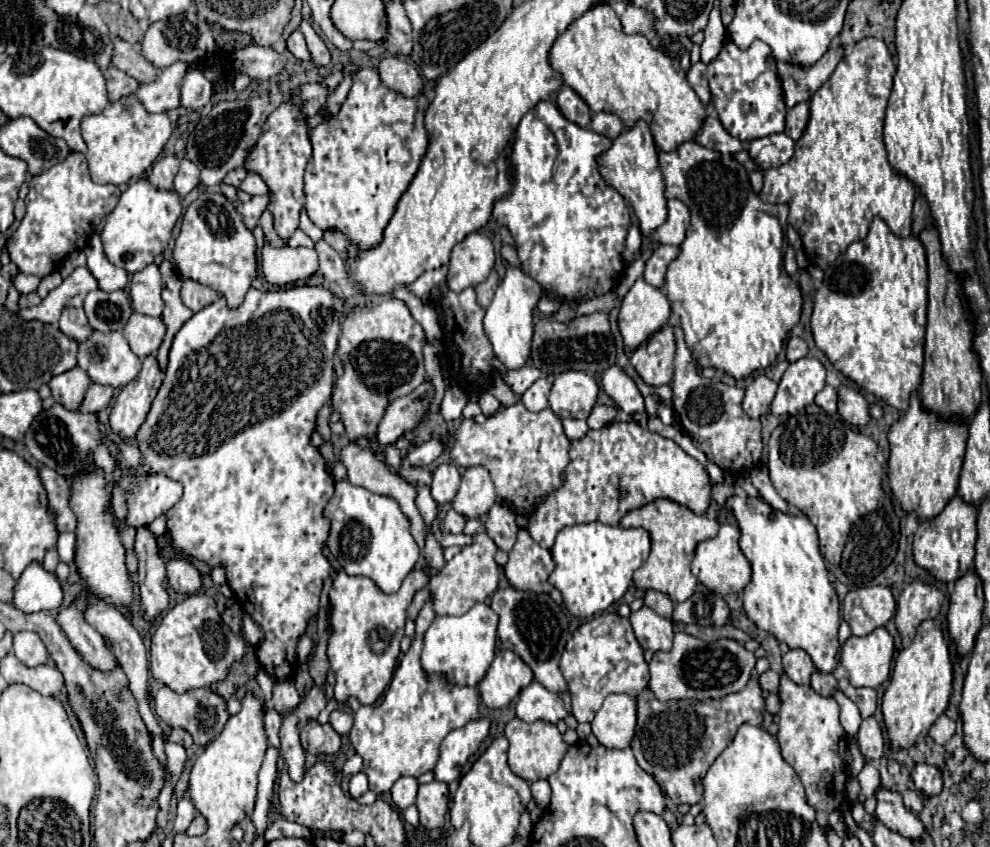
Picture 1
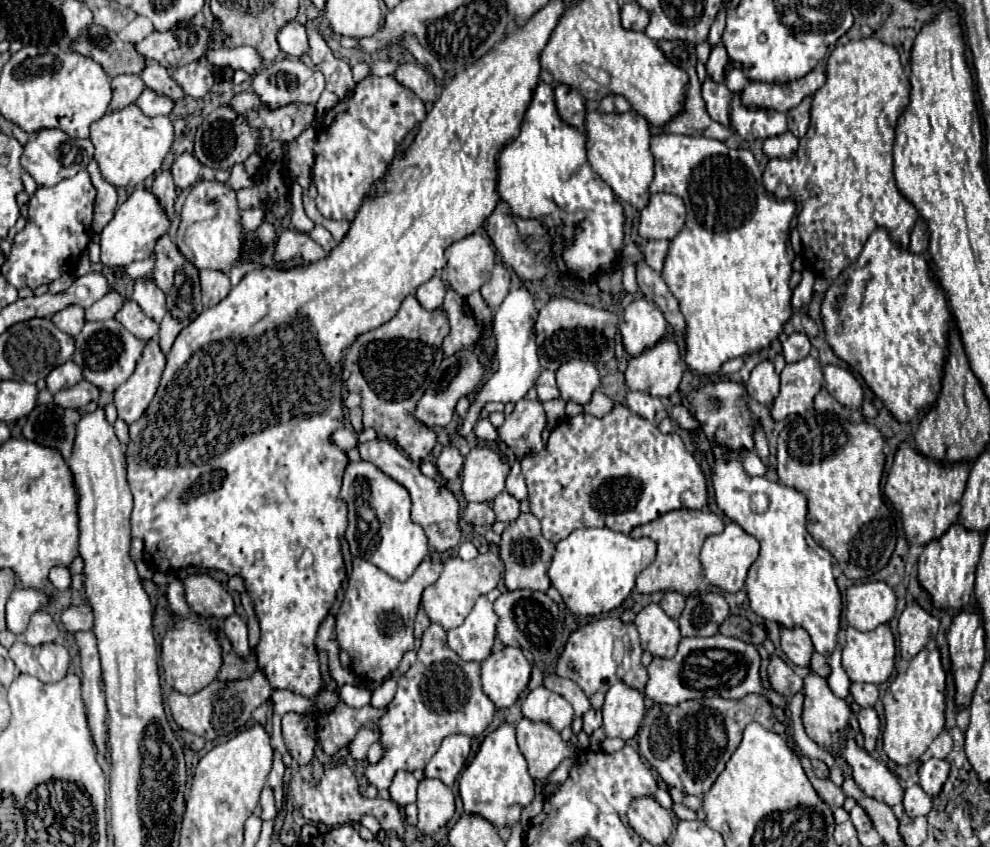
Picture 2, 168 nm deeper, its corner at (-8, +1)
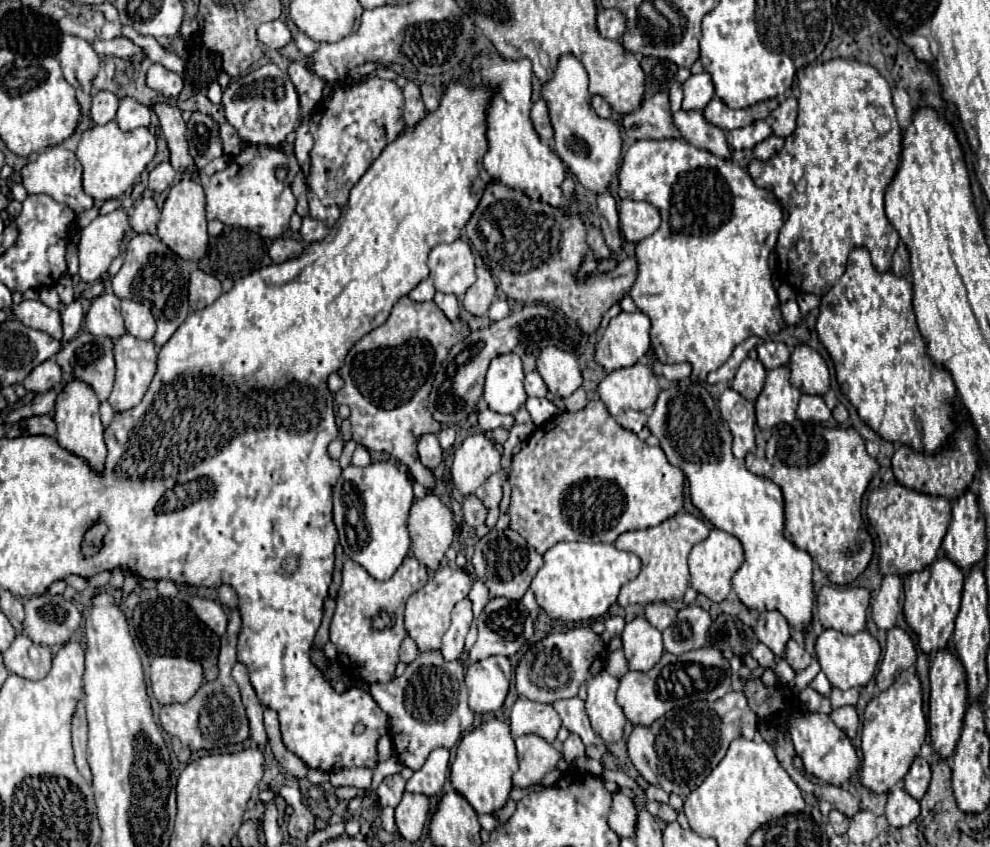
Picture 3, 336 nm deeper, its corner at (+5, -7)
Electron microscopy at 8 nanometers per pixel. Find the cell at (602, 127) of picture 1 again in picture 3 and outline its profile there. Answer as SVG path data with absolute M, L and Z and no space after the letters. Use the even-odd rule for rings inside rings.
M595 95L595 97L591 99L591 107L593 107L593 111L595 111L599 117L603 117L603 119L611 117L611 105L609 105L603 97Z

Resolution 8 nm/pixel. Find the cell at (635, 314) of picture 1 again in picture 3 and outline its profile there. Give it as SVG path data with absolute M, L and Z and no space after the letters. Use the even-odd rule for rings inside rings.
M621 311L617 317L613 317L609 321L607 329L603 331L601 341L595 347L595 363L601 365L605 371L615 371L615 369L635 365L639 361L639 357L643 357L649 351L649 327L651 327L651 323L645 313Z

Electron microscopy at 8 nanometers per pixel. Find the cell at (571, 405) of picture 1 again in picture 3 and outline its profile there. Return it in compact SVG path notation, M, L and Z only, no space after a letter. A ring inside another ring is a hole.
M549 345L537 357L537 371L555 397L567 397L581 387L581 369L575 355Z

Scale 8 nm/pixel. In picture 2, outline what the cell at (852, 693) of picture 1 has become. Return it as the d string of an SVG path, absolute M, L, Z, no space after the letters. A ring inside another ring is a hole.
M852 683L850 693L860 707L874 707L878 701L878 687L870 683Z

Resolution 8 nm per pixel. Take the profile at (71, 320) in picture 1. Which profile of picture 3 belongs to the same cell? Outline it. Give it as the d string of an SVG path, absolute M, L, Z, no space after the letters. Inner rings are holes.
M23 299L19 305L11 307L9 313L11 313L11 317L19 319L27 327L45 331L51 337L61 339L61 317L59 317L59 311L43 305L41 301Z

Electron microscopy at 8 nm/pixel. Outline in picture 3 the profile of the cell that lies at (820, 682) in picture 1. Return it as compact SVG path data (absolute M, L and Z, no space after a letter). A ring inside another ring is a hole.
M789 639L787 641L787 649L785 649L785 659L787 659L787 663L799 673L799 671L803 671L803 669L807 669L809 667L809 663L811 663L811 655L805 651L805 647L803 645L799 645L795 639Z

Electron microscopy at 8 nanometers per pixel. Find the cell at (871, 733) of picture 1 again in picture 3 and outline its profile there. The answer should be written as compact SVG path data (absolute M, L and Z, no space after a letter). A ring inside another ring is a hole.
M845 705L845 707L833 709L833 711L829 713L829 717L831 717L831 721L833 721L839 729L843 729L843 731L847 733L849 739L855 739L857 729L859 729L859 717L857 717L855 707Z

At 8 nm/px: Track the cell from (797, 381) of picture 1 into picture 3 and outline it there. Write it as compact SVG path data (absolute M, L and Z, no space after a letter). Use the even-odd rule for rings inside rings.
M787 367L771 369L767 373L765 387L755 401L759 429L771 429L779 423L791 423L795 419L799 399L801 391L791 387L789 369Z

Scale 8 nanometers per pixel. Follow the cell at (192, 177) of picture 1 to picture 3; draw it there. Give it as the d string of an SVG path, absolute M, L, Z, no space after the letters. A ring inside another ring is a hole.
M161 163L149 173L149 187L147 189L153 191L153 193L161 193L173 183L175 175L177 173L175 173L175 169L169 163Z

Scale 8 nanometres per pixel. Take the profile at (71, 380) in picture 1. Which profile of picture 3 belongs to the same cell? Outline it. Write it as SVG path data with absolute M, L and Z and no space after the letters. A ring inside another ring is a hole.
M51 357L47 361L43 361L43 365L37 365L23 381L21 385L27 391L35 391L35 393L45 393L53 387L57 387L61 383L61 369L57 365L57 361Z

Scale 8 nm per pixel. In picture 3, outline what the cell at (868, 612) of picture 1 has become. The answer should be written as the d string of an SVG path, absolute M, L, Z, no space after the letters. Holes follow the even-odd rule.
M821 587L817 593L817 615L823 627L853 635L865 629L869 591L863 587Z

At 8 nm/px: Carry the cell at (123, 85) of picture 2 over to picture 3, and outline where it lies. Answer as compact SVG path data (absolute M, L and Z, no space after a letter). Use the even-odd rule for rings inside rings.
M99 91L99 93L93 97L91 119L93 119L97 125L109 123L111 119L115 119L117 105L119 105L117 95L113 95L113 93L109 93L109 91Z

